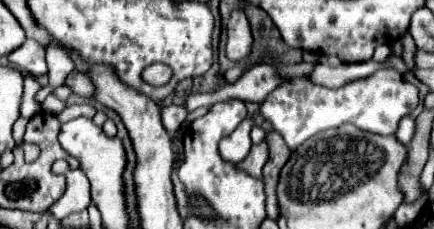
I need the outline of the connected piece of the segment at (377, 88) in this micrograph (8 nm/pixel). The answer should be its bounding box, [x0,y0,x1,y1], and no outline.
[260,58,418,150]

